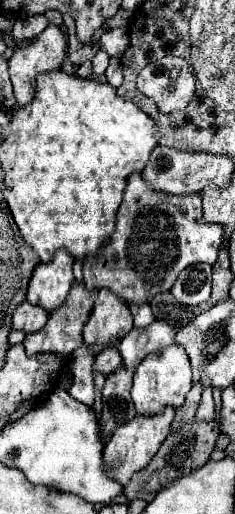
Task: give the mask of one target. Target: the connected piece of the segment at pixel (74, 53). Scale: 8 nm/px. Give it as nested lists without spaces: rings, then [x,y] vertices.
[[[70,29],[68,33],[68,59],[78,65],[78,63],[84,63],[84,61],[90,61],[94,55],[96,55],[98,47],[90,47],[90,45],[80,45],[80,41],[76,39],[74,31]]]

